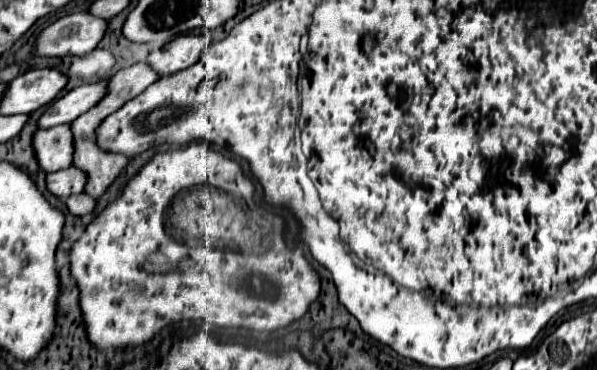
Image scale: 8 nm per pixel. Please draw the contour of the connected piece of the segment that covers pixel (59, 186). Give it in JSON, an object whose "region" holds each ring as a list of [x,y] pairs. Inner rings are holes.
{"region":[[[74,166],[48,174],[48,190],[58,198],[68,198],[72,194],[80,194],[80,192],[84,192],[84,186],[86,186],[86,174],[82,174],[82,170],[74,168]]]}

